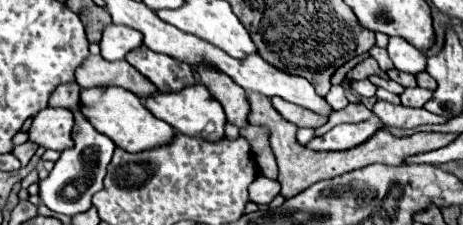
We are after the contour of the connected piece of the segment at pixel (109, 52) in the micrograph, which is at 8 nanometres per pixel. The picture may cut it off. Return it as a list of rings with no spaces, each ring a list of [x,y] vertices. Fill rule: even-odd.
[[[110,25],[100,41],[102,57],[106,61],[120,61],[138,47],[142,47],[142,35],[136,29],[122,25]]]

